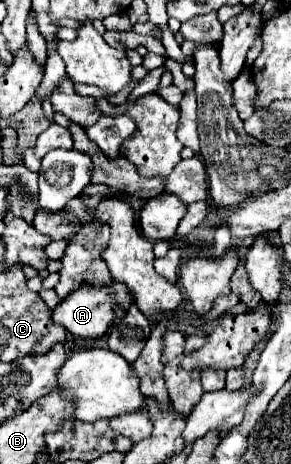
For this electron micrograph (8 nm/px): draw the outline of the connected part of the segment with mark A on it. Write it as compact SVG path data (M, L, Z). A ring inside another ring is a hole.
M115 282L115 286L111 288L93 288L93 286L81 286L79 290L71 292L71 296L67 296L51 314L51 320L59 326L63 326L73 338L83 338L83 340L95 340L101 338L107 328L111 326L111 322L119 316L123 316L123 312L127 310L127 304L133 300L131 292L127 290L127 286Z

